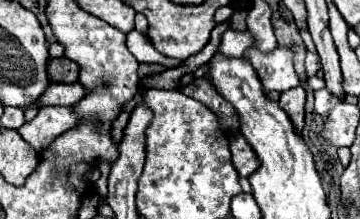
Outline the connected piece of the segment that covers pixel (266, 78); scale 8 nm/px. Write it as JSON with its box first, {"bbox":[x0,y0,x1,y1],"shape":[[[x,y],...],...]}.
{"bbox":[243,48,299,92],"shape":[[[247,48],[243,58],[255,68],[265,92],[291,90],[299,86],[299,78],[293,70],[293,50],[277,48],[277,52],[257,52],[257,48]]]}

